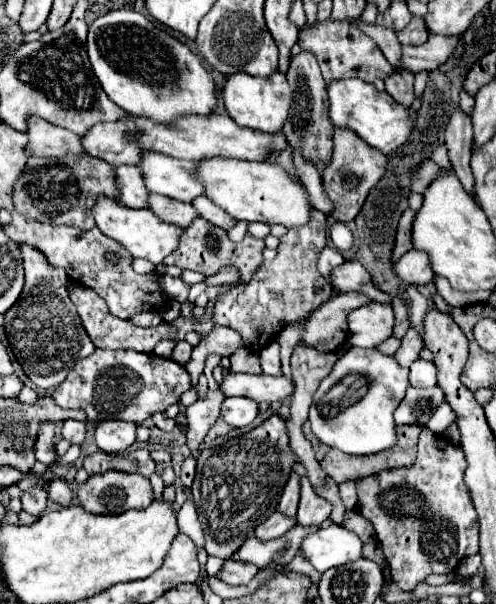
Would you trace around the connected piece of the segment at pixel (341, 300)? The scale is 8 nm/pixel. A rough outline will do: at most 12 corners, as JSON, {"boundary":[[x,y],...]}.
{"boundary":[[360,292],[332,296],[304,326],[302,342],[322,352],[348,338],[348,312],[372,300]]}

